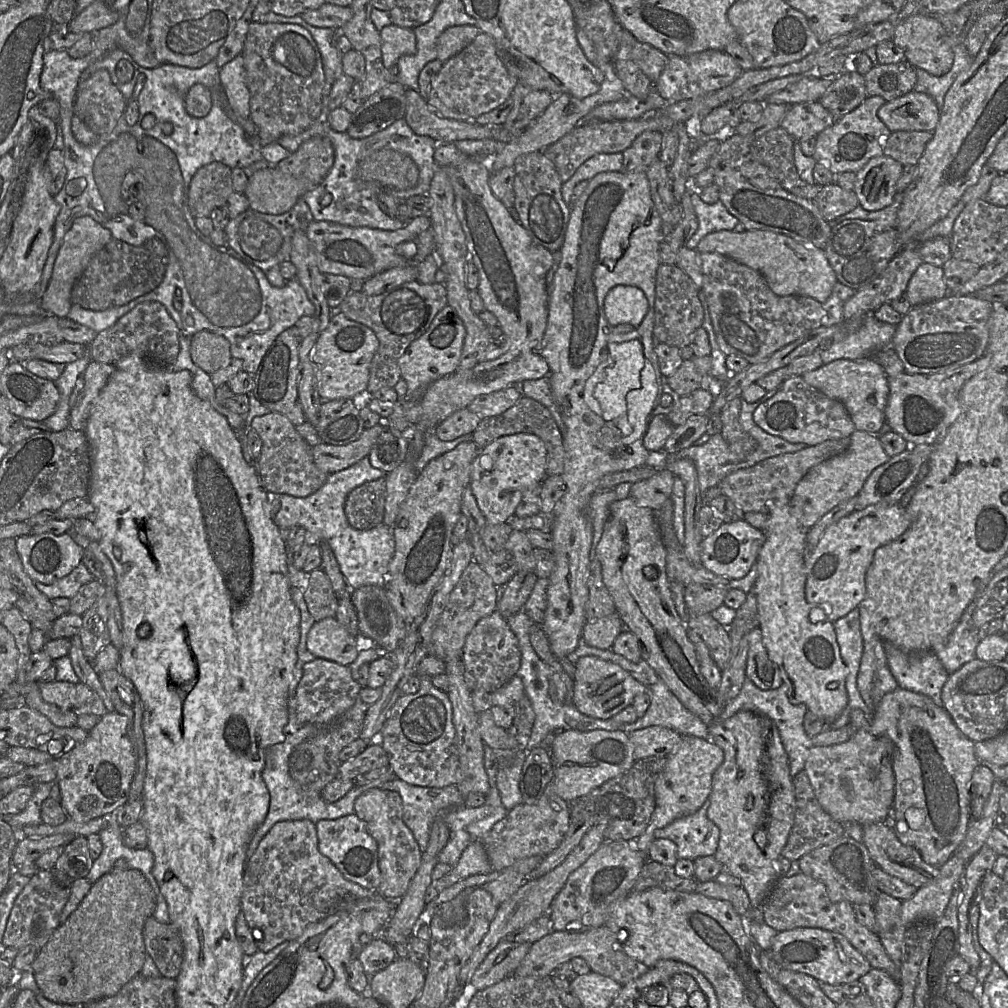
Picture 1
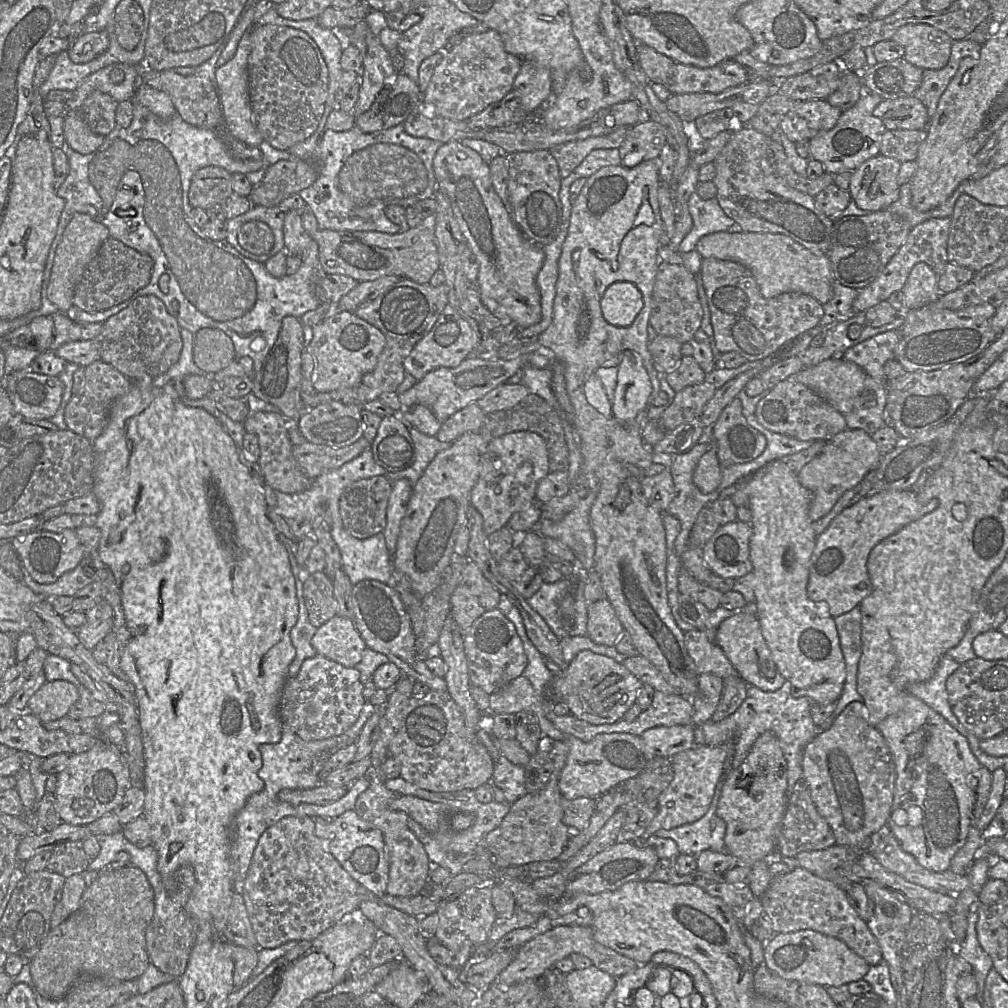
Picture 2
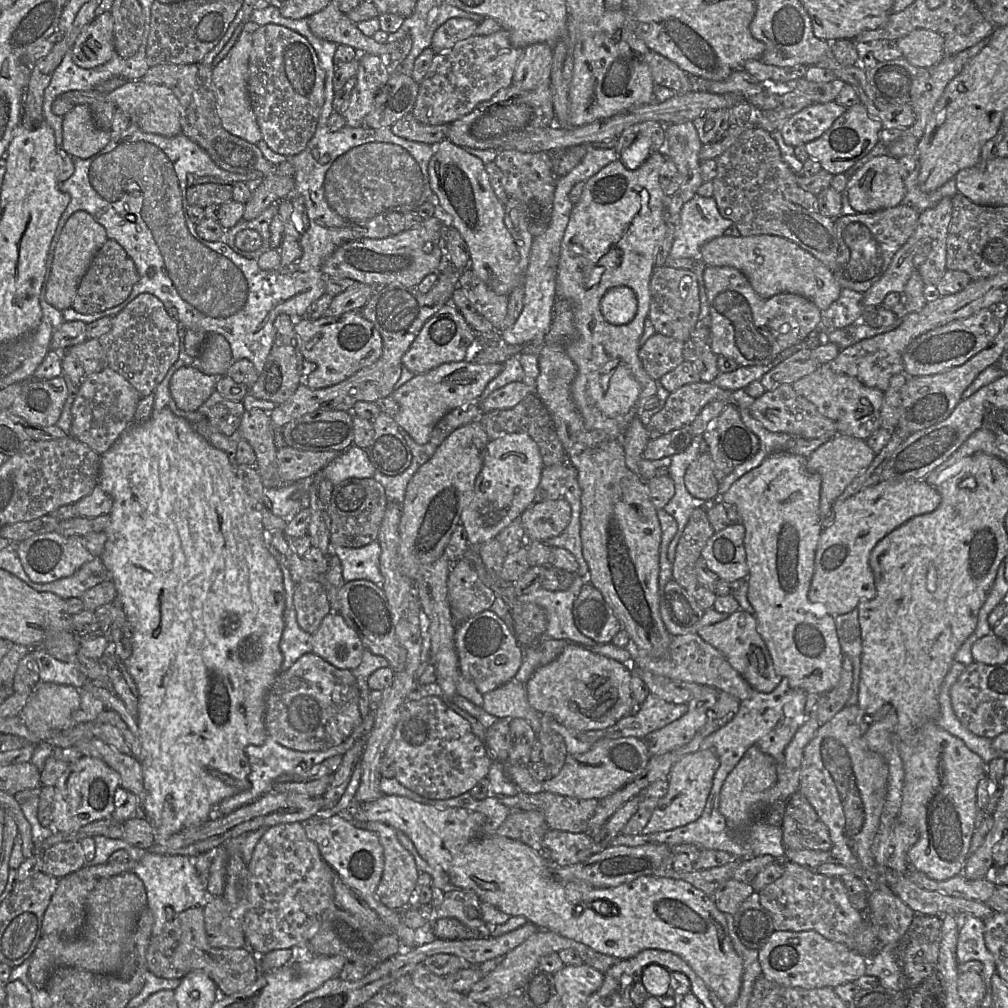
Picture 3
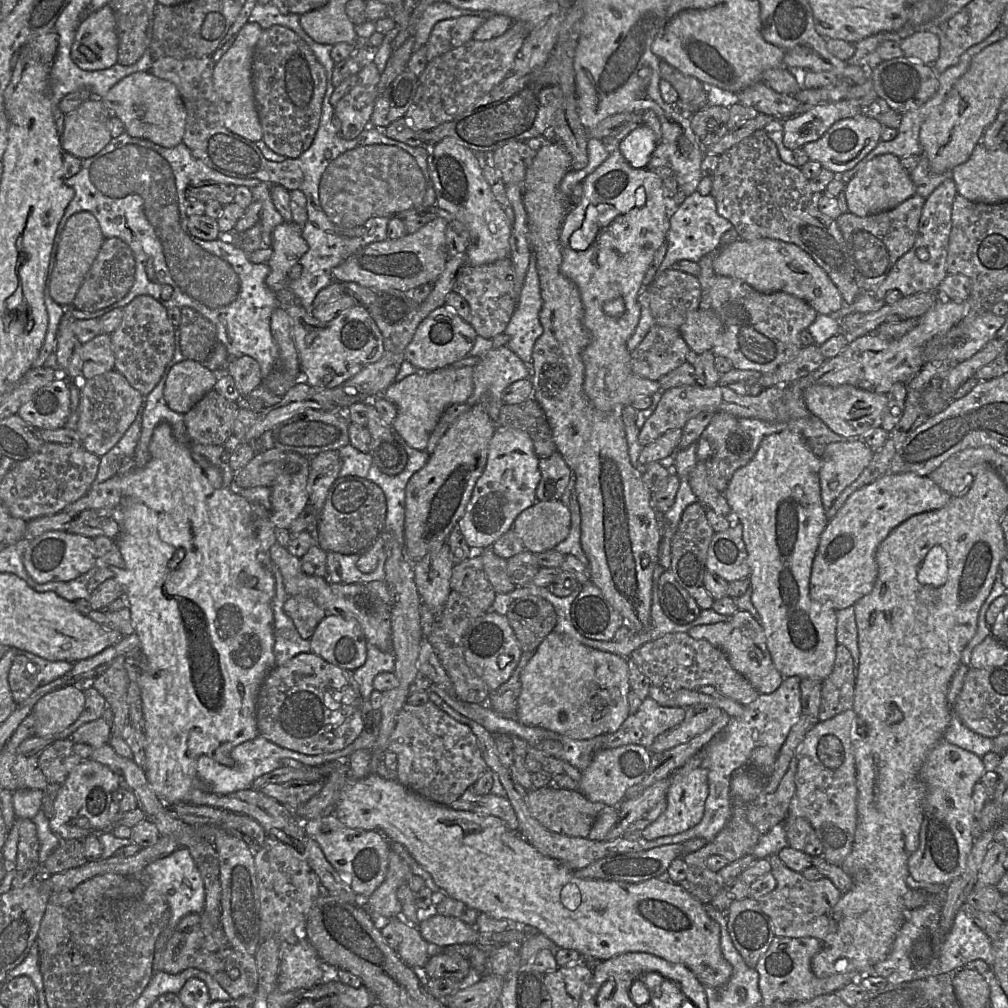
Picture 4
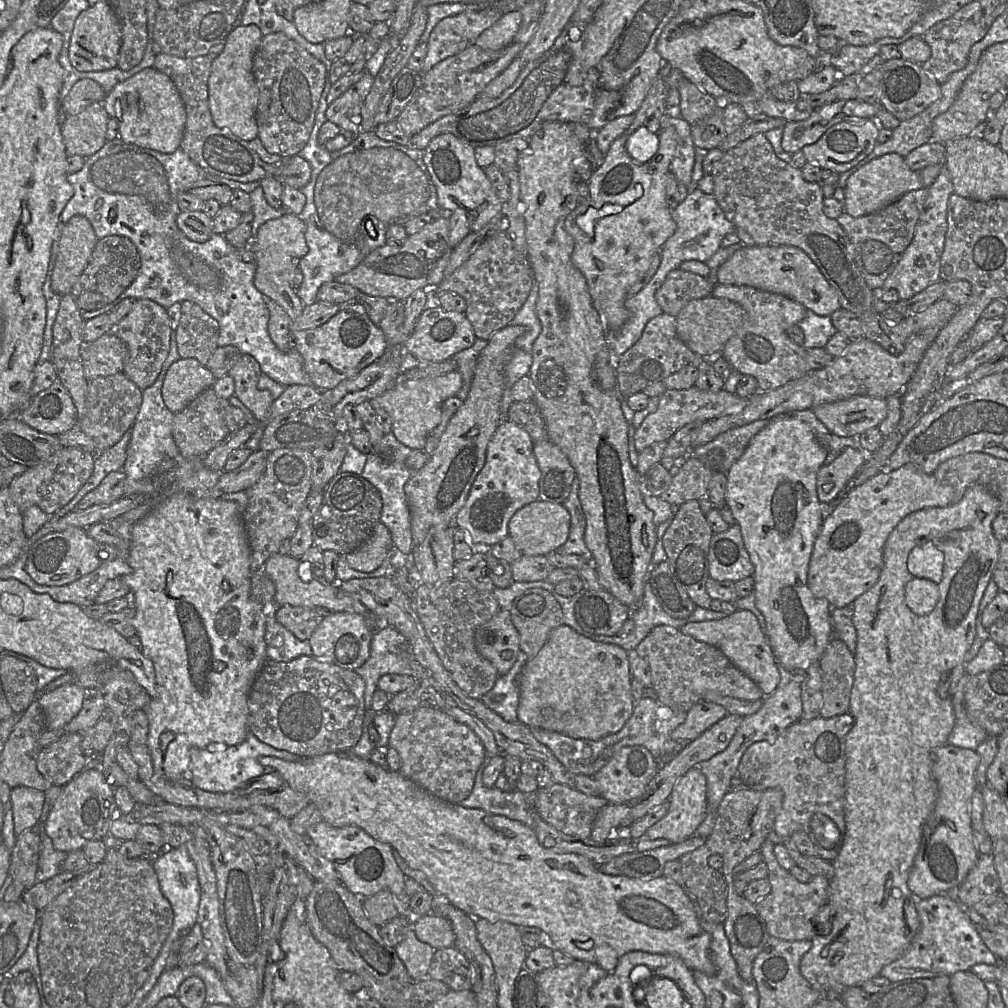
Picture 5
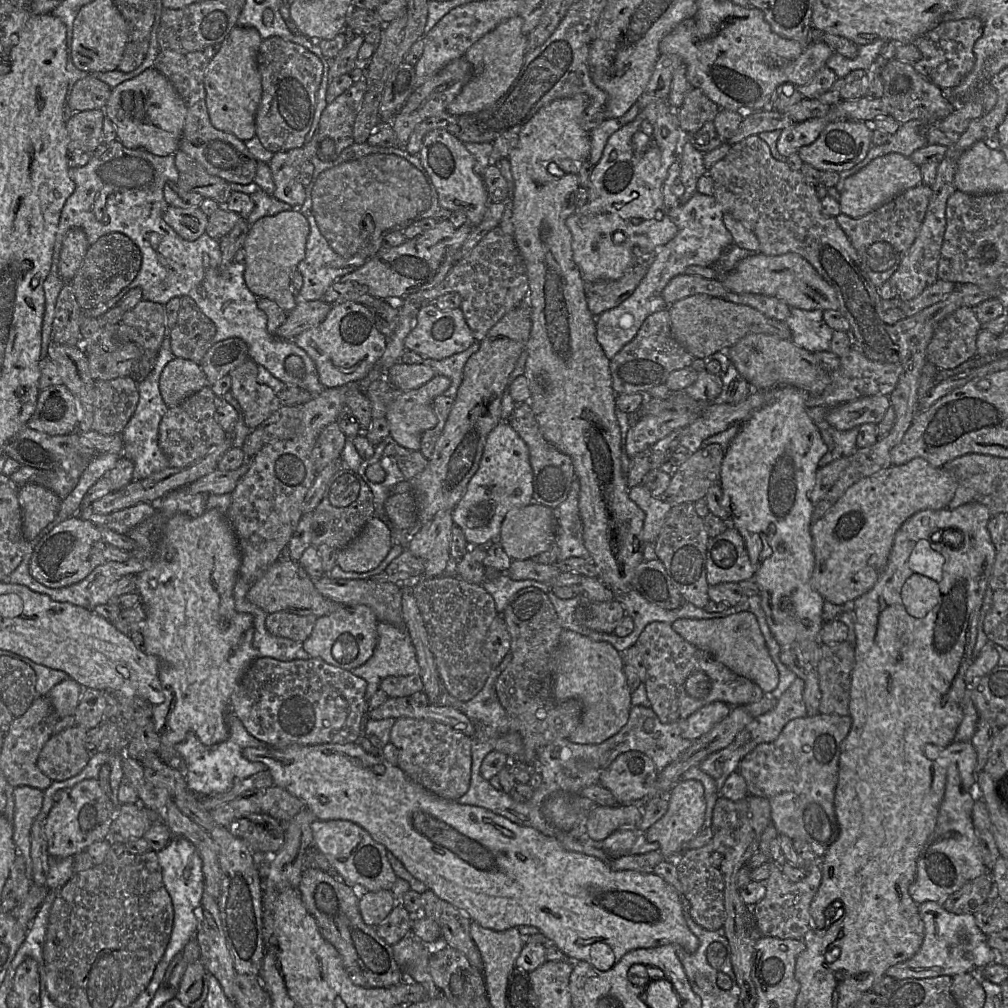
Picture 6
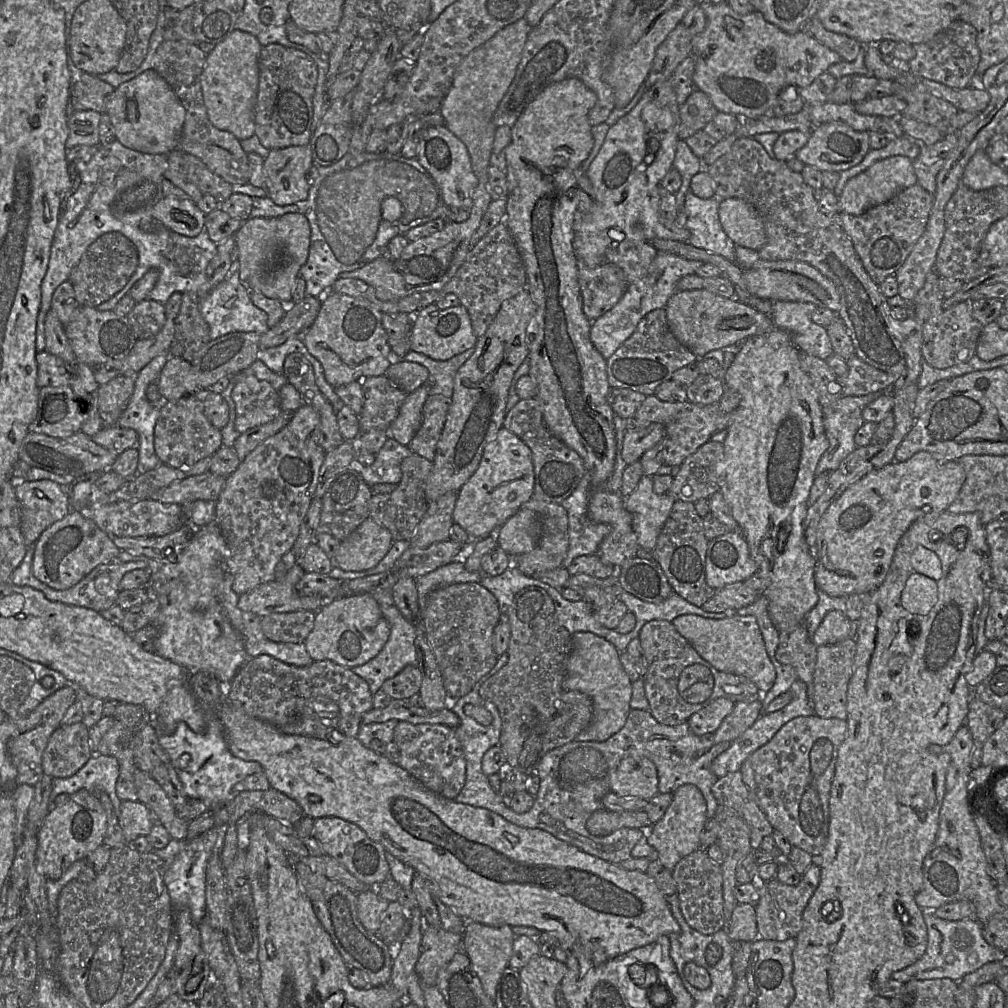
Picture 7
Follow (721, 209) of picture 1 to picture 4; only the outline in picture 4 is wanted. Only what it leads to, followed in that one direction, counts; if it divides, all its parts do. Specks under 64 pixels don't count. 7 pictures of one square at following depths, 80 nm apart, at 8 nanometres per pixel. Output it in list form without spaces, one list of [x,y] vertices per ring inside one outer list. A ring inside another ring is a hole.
[[[697,190],[684,200],[671,215],[670,228],[666,236],[667,253],[658,271],[663,272],[681,260],[698,262],[703,256],[718,252],[722,235],[733,228],[733,224],[720,216],[712,195],[703,196]]]

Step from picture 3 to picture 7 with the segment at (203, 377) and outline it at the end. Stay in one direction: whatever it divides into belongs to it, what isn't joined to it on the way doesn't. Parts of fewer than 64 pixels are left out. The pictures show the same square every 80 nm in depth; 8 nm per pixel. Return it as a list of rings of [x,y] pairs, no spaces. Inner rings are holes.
[[[172,355],[161,371],[158,387],[163,401],[176,401],[200,389],[191,362]]]

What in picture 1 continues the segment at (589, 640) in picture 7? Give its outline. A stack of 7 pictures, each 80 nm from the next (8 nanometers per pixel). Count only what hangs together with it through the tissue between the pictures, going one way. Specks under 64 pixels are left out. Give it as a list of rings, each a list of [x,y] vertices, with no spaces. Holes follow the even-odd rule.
[[[596,656],[581,657],[575,663],[571,702],[583,714],[607,720],[632,705],[636,695],[647,690],[646,685],[633,678],[626,670],[611,661]]]

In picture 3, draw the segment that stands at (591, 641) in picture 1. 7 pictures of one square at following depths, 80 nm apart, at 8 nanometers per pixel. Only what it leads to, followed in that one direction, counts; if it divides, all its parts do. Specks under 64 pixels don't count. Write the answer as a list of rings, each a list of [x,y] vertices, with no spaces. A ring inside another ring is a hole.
[[[588,580],[574,601],[572,613],[578,630],[597,644],[612,643],[622,629],[601,592]]]

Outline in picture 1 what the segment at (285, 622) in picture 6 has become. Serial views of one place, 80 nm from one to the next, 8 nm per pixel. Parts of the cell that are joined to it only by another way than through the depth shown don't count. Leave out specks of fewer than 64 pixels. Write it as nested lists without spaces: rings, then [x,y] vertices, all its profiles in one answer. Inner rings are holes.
[[[321,568],[309,573],[304,599],[316,622],[325,618],[335,618],[338,599],[329,578]]]

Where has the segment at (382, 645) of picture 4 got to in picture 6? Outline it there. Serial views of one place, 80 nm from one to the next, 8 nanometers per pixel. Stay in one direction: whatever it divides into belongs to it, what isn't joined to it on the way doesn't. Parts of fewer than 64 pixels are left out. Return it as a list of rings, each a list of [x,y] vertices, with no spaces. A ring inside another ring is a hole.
[[[279,561],[273,563],[265,574],[250,587],[246,599],[264,610],[267,614],[279,611],[300,615],[313,614],[317,617],[328,615],[342,605],[324,597],[314,586],[314,579],[299,574],[299,561]]]

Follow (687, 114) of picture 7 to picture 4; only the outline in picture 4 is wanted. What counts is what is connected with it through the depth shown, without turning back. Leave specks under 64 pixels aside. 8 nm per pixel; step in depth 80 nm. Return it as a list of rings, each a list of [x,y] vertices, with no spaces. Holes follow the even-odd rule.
[[[664,60],[660,61],[659,73],[677,91],[681,113],[693,114],[709,106],[706,86],[697,78],[681,73]]]

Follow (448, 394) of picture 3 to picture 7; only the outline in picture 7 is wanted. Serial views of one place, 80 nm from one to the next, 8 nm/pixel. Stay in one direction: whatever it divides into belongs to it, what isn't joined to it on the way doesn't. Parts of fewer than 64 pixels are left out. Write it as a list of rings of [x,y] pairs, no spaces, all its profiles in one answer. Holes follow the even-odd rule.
[[[423,384],[413,392],[407,393],[398,416],[389,426],[389,438],[408,446],[422,421],[422,408],[429,396],[429,385]]]

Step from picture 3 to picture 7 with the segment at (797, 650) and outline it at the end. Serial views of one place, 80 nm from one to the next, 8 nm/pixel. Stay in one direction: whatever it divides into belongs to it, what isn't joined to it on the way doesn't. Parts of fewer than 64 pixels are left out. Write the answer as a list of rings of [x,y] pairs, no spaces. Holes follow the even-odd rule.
[[[776,327],[769,333],[749,337],[738,346],[722,350],[735,354],[722,381],[724,388],[740,395],[740,401],[731,412],[727,436],[722,442],[723,457],[717,464],[717,482],[748,544],[758,572],[765,580],[763,595],[768,599],[769,616],[780,632],[804,624],[806,615],[819,599],[814,579],[816,545],[810,548],[806,543],[803,521],[807,515],[816,467],[829,447],[822,406],[809,376],[801,368],[800,350],[785,330]]]

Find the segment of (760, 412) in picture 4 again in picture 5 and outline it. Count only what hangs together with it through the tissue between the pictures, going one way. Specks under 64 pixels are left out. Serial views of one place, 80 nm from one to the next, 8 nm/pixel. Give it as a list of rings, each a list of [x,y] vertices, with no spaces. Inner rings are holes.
[[[693,386],[684,390],[665,390],[660,396],[657,410],[646,416],[641,425],[635,430],[635,448],[640,453],[654,443],[668,441],[680,428],[695,421],[707,421],[738,414],[743,411],[747,403],[747,398],[738,397],[724,389],[718,392],[708,392]]]

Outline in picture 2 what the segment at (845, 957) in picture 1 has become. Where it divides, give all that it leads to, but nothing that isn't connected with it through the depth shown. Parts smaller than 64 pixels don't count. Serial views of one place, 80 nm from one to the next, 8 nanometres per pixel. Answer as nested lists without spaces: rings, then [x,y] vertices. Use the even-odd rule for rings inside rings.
[[[813,930],[773,933],[763,946],[763,957],[767,968],[780,977],[824,988],[848,985],[860,980],[870,968],[870,965],[845,942]]]

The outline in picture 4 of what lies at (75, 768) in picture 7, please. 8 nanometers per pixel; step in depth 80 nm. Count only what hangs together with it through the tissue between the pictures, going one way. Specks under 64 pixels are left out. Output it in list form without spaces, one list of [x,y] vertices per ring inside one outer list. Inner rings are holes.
[[[59,739],[38,755],[38,764],[49,784],[61,785],[82,758],[73,752],[70,739]]]

